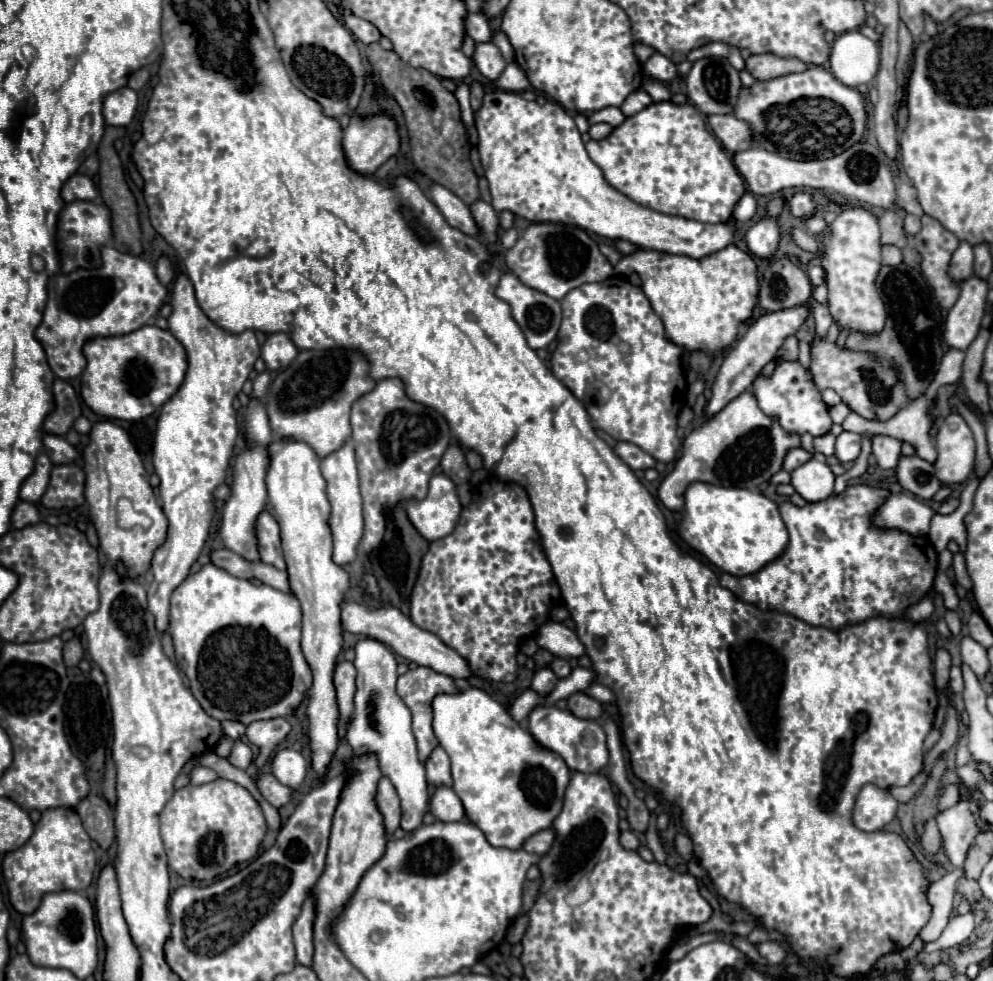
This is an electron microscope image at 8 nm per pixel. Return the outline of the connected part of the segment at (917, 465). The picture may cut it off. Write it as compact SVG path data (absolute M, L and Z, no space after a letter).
M901 456L897 464L897 480L899 484L915 494L917 498L931 500L933 494L941 488L941 482L935 476L933 464L921 460L919 456Z

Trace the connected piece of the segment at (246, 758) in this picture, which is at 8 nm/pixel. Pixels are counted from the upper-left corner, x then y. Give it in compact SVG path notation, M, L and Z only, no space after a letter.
M237 740L229 754L229 762L233 766L246 770L253 761L253 753L249 745Z

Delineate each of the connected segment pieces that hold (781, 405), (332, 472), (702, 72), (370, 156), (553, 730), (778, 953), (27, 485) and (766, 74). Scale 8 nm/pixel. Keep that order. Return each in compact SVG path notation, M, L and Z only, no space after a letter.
M779 360L773 376L769 376L769 378L757 376L757 380L751 384L751 390L755 392L755 396L759 400L759 408L767 416L777 418L787 432L795 432L799 436L805 432L809 432L813 436L823 436L829 432L831 418L827 412L827 404L821 400L821 392L815 386L815 382L811 380L811 374L805 372L799 362Z
M349 442L321 460L321 474L327 476L327 496L331 502L331 532L333 532L333 560L339 566L347 566L357 558L357 544L363 536L363 506L359 492L359 478L355 466L355 454Z
M701 58L687 76L687 96L705 116L733 114L739 94L739 72L725 58Z
M381 112L381 114L373 114L373 116L351 116L349 126L343 132L343 150L345 150L345 158L347 164L361 174L373 174L389 156L399 152L399 132L397 132L397 122Z
M537 706L529 714L529 732L545 748L559 754L571 770L579 772L599 772L607 760L609 750L605 742L605 730L595 720L575 718L569 710L559 710L557 706Z
M763 942L765 946L761 946L761 944L757 944L757 950L759 950L759 954L769 962L769 964L779 964L779 962L783 962L785 960L785 950L781 948L781 944L777 944L777 942Z
M45 452L37 454L37 458L35 458L35 470L33 470L33 474L23 482L19 498L21 498L21 500L29 500L31 504L37 504L37 502L41 500L47 484L49 484L51 468L53 468L53 464L51 464L49 456L47 456Z
M775 54L749 56L747 70L755 80L773 80L777 76L787 76L793 72L807 70L807 64L795 58L781 58Z

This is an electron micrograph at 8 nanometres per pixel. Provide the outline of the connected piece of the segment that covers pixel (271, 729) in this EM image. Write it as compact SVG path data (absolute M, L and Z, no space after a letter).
M265 720L247 726L247 738L257 748L271 752L289 734L289 724L285 720Z

